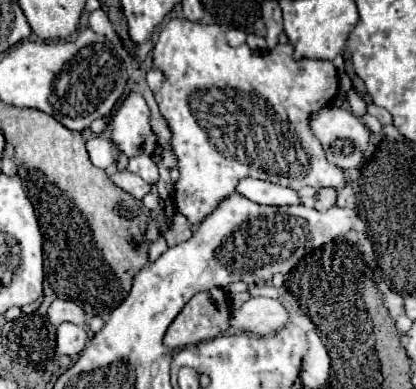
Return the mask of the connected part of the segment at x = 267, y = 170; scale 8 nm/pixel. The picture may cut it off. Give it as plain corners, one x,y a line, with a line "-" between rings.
171,19
153,49
153,67
165,71
165,83
155,93
161,115
167,119
173,135
173,151
179,159
179,181
175,183
175,205
195,227
211,215
223,199
227,199
239,179
255,177
289,189
301,187
333,187
341,189
347,183
347,173
329,163
325,149
309,127
311,113
329,105
337,91
337,69
331,61
295,59
293,45
277,45
265,53
253,53
247,45
229,47
219,25
199,25
187,19

